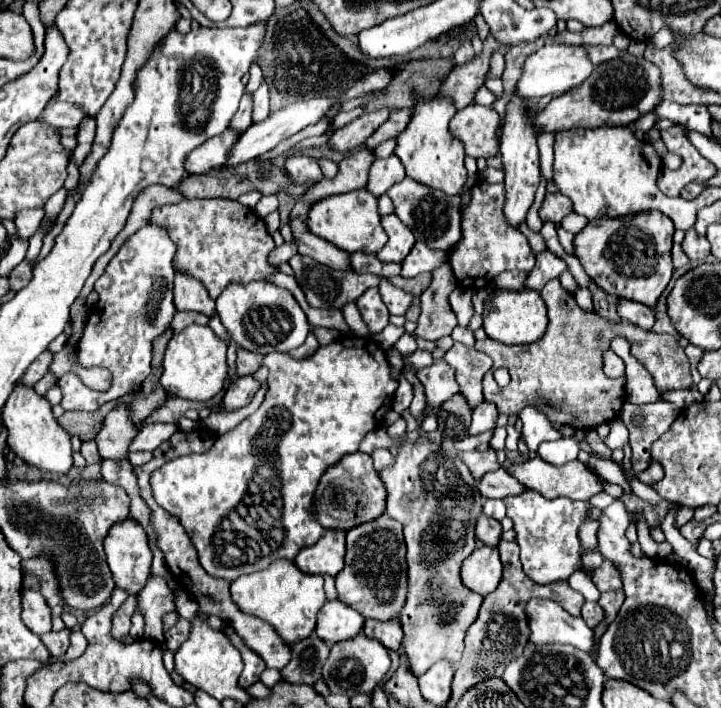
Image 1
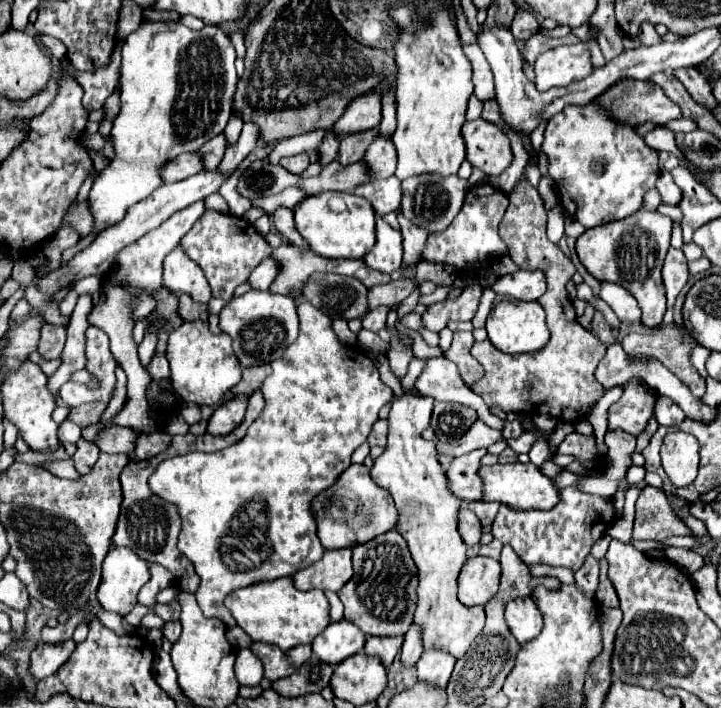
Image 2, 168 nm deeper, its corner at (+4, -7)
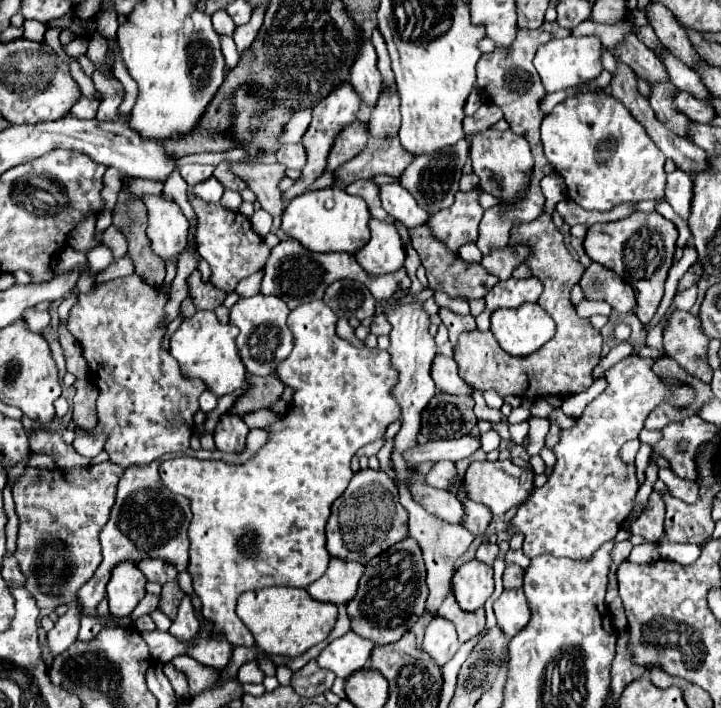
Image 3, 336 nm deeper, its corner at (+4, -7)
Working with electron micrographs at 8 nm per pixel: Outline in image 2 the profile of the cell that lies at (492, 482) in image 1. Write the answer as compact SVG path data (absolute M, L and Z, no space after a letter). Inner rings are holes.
M477 449L473 453L455 457L451 465L447 467L447 481L451 481L451 493L463 501L479 501L481 499L481 489L483 481L479 479L477 471L481 467L477 455L485 455L487 449ZM473 455L473 457L471 457Z

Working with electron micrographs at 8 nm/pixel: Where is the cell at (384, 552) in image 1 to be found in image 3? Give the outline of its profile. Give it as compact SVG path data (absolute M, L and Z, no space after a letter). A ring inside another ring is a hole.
M405 537L365 565L357 595L347 603L351 629L375 645L393 643L423 615L427 593L421 547L413 537Z

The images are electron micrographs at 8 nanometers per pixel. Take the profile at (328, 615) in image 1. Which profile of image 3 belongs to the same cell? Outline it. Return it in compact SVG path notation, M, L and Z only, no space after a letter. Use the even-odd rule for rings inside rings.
M349 631L343 637L331 641L317 657L317 663L323 669L331 669L337 677L345 679L353 671L363 669L367 665L367 657L371 655L373 641L359 637L357 633Z

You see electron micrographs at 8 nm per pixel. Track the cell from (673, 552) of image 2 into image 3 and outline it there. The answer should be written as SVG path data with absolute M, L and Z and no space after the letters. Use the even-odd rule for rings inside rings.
M663 537L663 539L659 539L659 553L661 553L661 559L671 559L675 563L689 565L695 559L699 559L701 547L699 545L685 545L685 543L671 543Z

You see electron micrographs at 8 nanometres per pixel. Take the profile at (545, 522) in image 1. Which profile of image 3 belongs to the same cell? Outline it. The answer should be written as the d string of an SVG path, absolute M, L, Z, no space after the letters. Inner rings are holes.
M633 353L607 369L605 377L609 387L587 405L573 429L563 429L561 441L555 445L557 463L549 481L531 493L531 501L523 505L507 525L509 537L515 533L523 535L523 553L529 559L545 553L553 557L587 559L617 535L639 489L635 465L625 465L619 459L619 447L639 437L647 415L663 397L673 397L679 407L693 399L693 389L687 385L663 385L651 369L653 363L653 359Z

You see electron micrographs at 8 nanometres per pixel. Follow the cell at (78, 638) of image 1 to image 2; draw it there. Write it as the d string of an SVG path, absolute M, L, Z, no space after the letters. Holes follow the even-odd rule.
M45 641L37 643L37 649L31 653L31 673L37 679L47 679L53 675L73 653L75 641L63 641L59 645L47 645Z

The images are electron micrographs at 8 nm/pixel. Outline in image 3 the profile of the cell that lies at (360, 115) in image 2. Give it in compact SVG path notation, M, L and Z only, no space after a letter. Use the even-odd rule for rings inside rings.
M369 39L359 43L359 61L355 61L355 69L351 71L351 87L367 101L367 107L375 107L381 97L381 73L377 69L377 55Z

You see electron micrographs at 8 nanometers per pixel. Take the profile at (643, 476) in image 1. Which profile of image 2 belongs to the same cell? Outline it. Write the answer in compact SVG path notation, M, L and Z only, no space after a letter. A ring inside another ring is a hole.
M645 487L637 499L633 539L661 541L671 535L689 535L685 523L673 513L661 489Z

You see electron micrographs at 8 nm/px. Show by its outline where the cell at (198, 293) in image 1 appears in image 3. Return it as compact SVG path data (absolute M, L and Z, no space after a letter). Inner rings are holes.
M161 195L145 197L145 207L149 211L147 237L153 253L161 257L165 265L177 263L187 247L189 221L175 201L167 201Z

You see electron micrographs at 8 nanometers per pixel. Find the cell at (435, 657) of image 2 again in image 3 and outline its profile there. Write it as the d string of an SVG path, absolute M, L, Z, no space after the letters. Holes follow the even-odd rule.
M433 617L429 627L425 629L423 651L435 661L437 667L443 667L447 661L453 659L457 649L459 649L459 641L451 621L443 617Z

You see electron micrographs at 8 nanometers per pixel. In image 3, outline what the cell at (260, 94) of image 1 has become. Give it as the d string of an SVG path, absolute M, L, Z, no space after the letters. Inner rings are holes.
M209 177L209 179L201 181L201 183L197 183L197 185L191 189L191 193L193 193L197 199L203 199L203 201L207 201L207 203L219 203L219 199L221 199L221 195L223 195L223 185L221 185L221 181L219 181L217 177Z

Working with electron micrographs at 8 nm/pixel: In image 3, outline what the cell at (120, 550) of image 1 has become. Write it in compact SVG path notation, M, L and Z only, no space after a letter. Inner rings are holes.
M133 561L117 563L111 569L111 579L107 583L109 613L117 617L127 617L145 597L147 579Z

